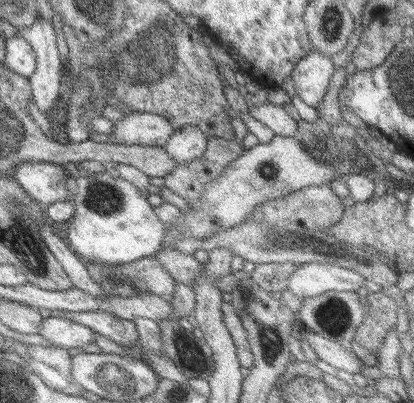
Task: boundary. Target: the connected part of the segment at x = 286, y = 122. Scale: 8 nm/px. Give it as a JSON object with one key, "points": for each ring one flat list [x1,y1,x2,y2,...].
{"points":[[270,103,248,107,249,116,270,128,274,135,292,137,296,132,296,122,282,109]]}

